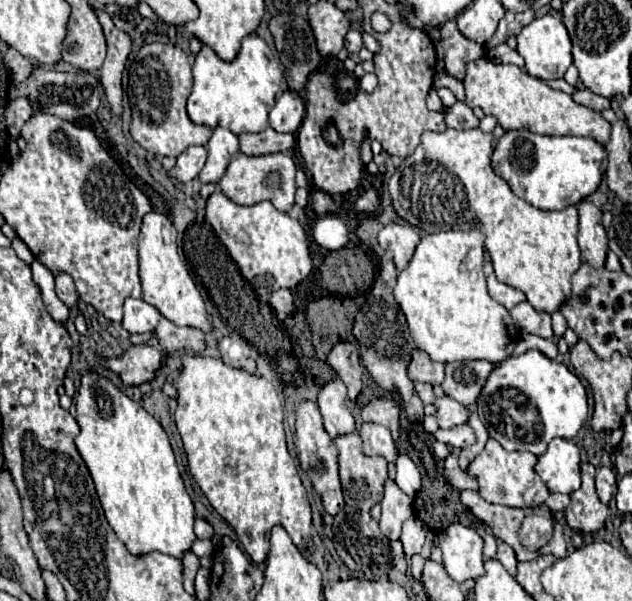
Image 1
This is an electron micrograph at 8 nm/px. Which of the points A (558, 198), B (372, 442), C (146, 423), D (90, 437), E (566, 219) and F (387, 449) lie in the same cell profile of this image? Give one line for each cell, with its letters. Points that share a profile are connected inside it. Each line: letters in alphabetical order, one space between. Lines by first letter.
A
B F
C D
E

